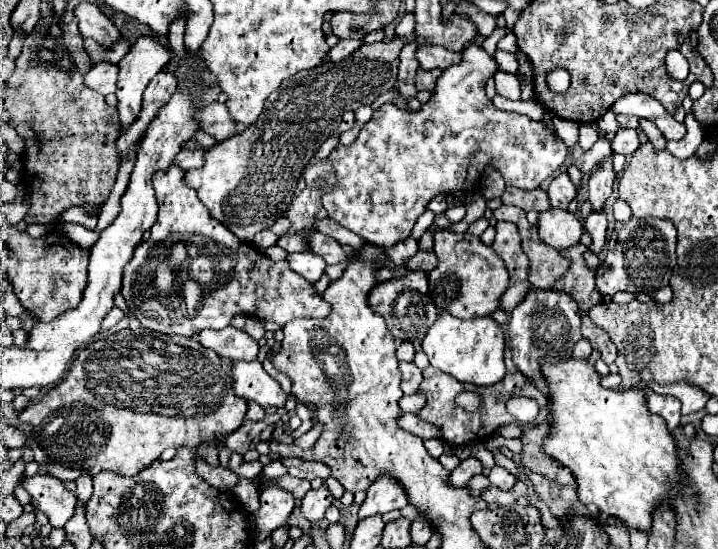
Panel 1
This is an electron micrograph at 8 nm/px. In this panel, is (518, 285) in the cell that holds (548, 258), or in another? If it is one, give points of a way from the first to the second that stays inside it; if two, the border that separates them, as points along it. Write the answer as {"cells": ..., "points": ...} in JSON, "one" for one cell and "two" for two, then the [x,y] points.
{"cells":"two","points":[[496,222],[511,222],[519,230],[521,247],[528,257],[527,279],[531,287]]}

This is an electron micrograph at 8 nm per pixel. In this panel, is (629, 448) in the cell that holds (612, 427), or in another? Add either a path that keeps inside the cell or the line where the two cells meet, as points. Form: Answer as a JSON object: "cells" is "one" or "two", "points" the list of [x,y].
{"cells":"one","points":[[619,438]]}

